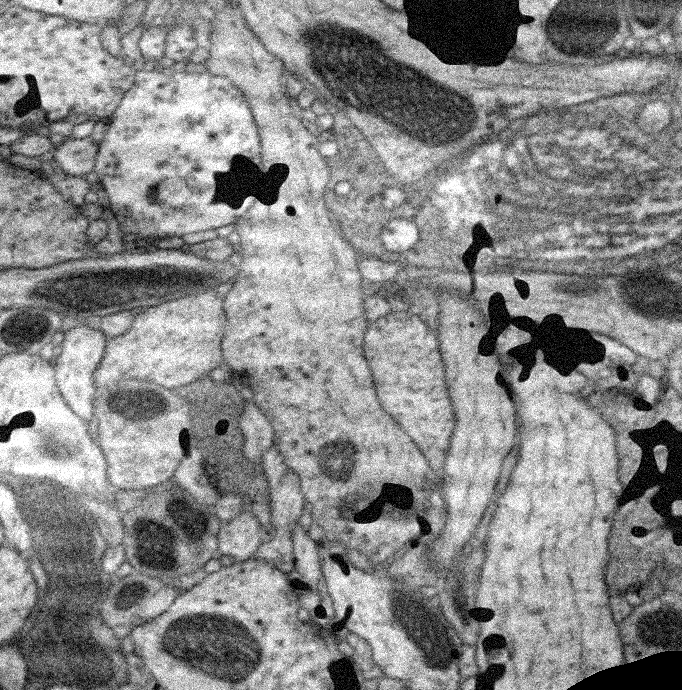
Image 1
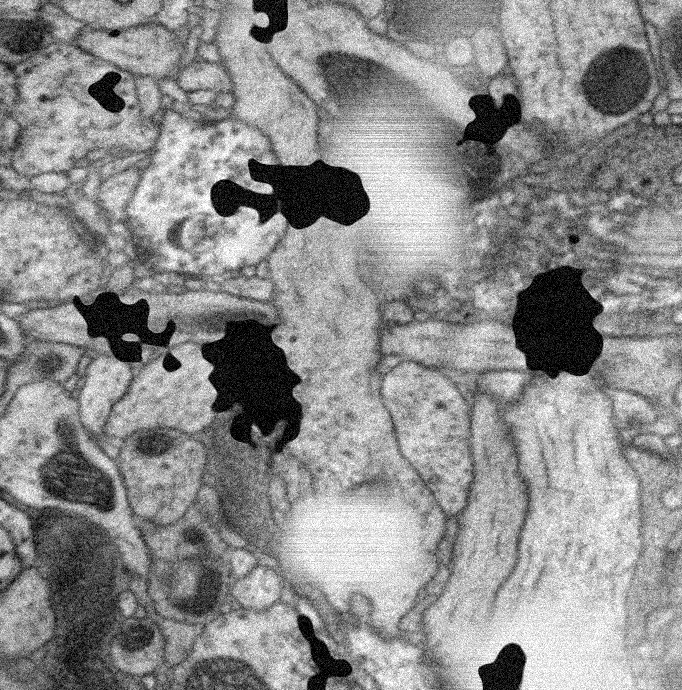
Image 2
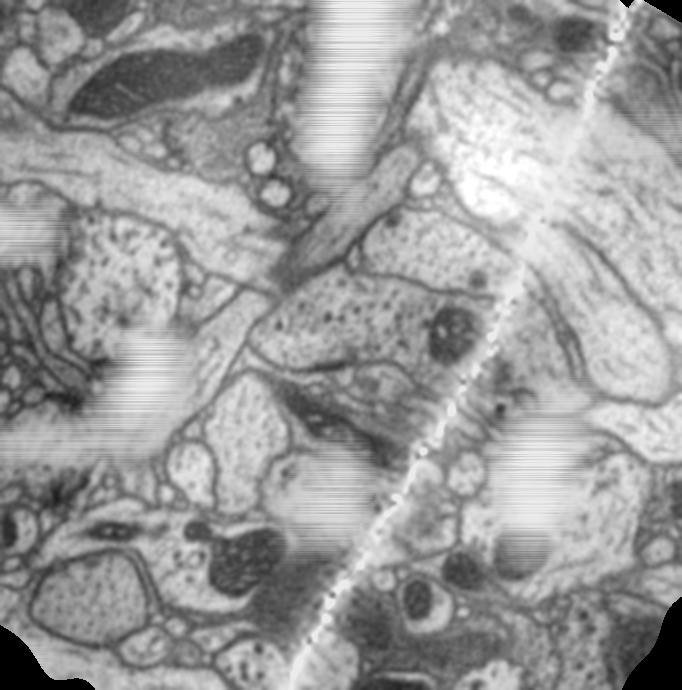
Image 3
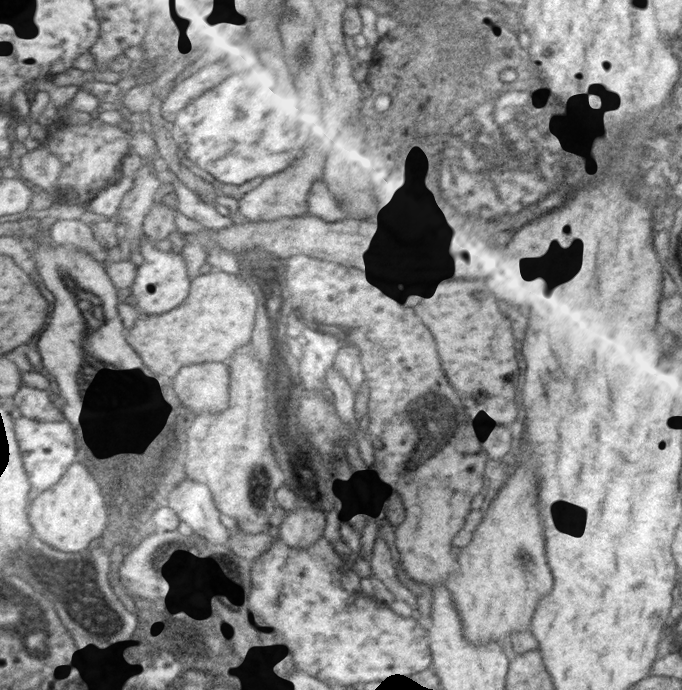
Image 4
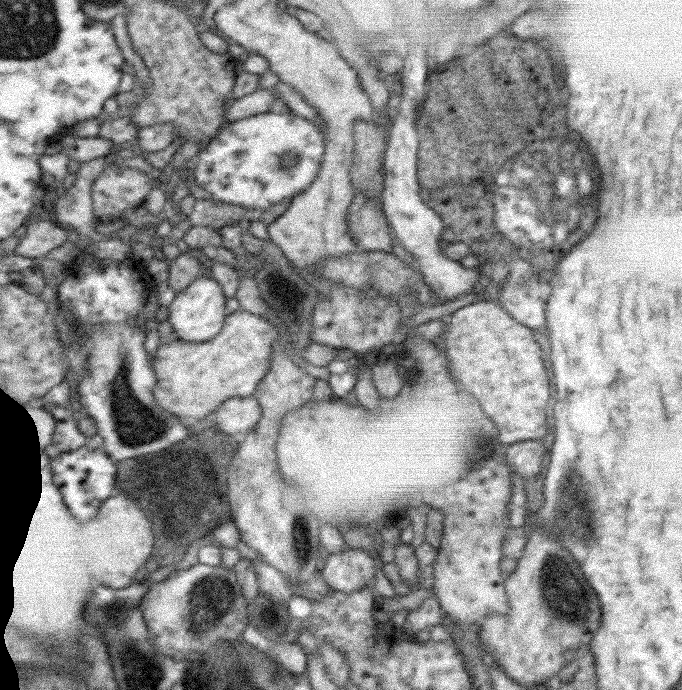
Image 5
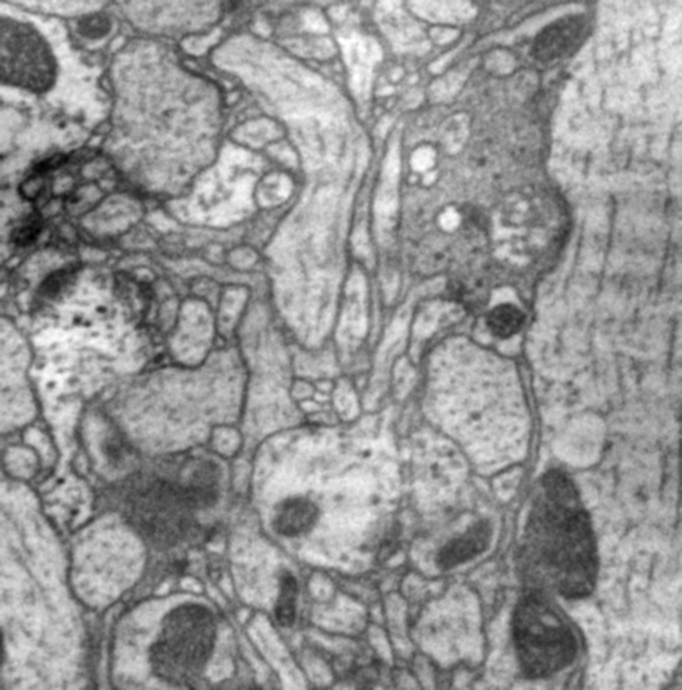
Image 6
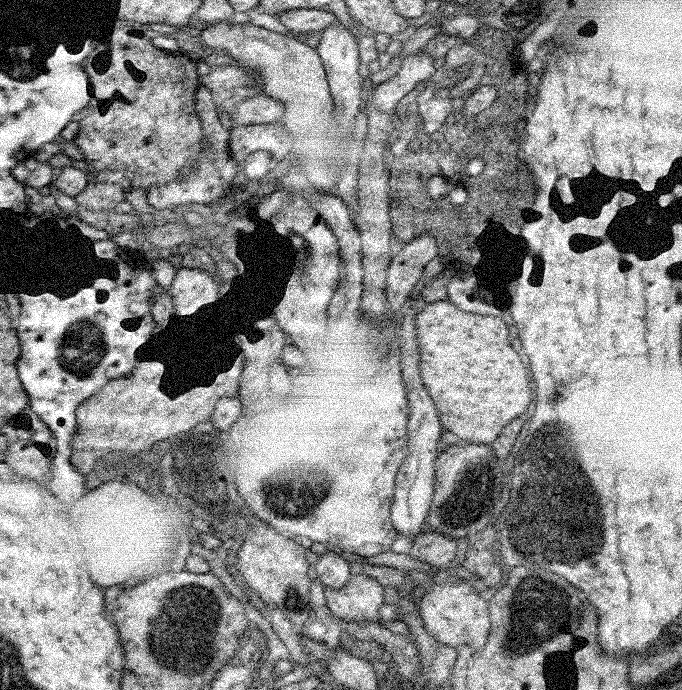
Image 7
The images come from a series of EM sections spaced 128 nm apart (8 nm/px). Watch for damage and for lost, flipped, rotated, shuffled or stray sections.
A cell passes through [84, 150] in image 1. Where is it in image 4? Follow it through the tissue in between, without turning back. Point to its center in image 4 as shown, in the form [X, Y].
[173, 103]

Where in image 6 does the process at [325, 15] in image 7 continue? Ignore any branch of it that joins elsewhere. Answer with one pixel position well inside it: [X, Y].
[324, 49]

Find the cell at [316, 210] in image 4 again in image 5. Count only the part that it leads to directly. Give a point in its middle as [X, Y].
[371, 229]

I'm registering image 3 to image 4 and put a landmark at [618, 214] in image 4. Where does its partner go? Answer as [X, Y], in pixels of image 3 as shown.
[445, 49]

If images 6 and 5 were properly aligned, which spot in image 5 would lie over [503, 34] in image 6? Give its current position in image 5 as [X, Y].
[520, 1]

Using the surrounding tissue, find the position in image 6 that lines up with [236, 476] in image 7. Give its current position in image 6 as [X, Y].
[240, 499]

